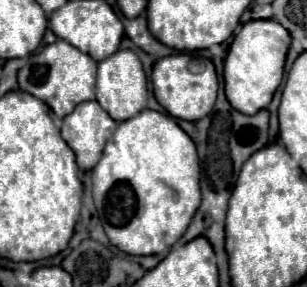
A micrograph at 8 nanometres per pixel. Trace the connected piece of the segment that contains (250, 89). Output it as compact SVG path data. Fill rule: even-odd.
M250 20L242 26L232 40L224 62L224 90L232 108L252 116L270 104L283 80L288 46L288 30L274 20Z

